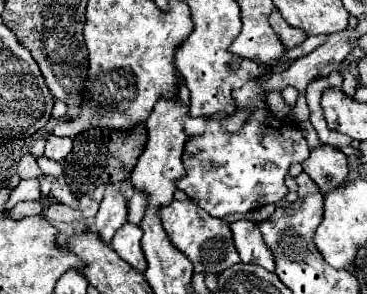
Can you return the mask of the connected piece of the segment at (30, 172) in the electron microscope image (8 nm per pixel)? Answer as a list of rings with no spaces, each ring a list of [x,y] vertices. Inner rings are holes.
[[[27,153],[27,155],[23,155],[23,159],[19,161],[17,175],[19,175],[21,179],[35,179],[35,177],[39,177],[39,175],[41,175],[41,169],[39,169],[37,161],[35,161],[29,153]]]

